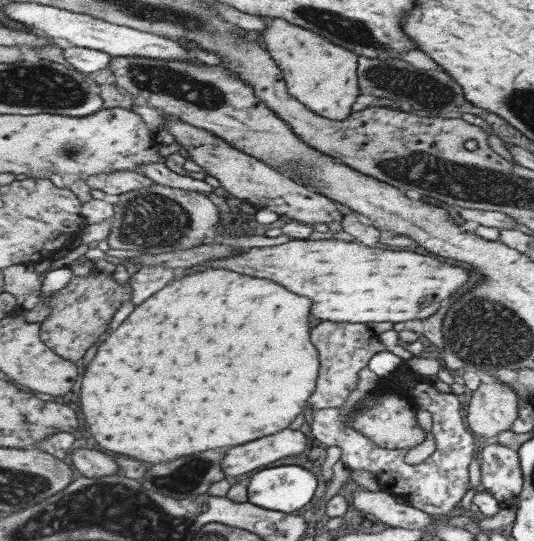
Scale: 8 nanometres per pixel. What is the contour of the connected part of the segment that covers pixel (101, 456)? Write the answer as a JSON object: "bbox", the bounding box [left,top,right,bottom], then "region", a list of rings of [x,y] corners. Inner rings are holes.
{"bbox":[72,448,121,478],"region":[[[97,448],[75,450],[72,454],[72,463],[80,476],[89,478],[103,478],[121,473],[119,463]]]}

